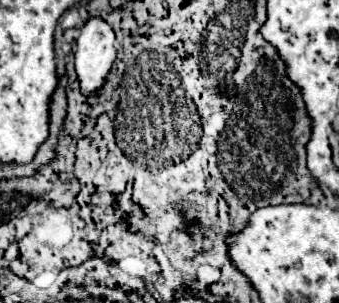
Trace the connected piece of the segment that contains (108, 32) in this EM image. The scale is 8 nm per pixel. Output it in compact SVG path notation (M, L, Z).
M101 18L87 20L79 30L75 46L75 70L83 96L93 96L105 86L107 74L117 56L113 44L113 28Z

